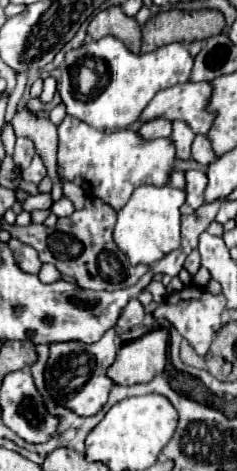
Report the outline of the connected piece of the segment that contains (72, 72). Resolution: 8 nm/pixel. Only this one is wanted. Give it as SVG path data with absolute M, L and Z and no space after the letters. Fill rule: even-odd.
M105 36L85 44L79 48L79 52L65 58L65 68L59 80L59 94L67 106L67 114L87 122L97 130L123 130L139 120L141 112L159 90L187 82L191 68L193 58L185 44L167 44L145 56L139 56L129 52L121 40ZM83 66L97 74L97 84L89 92L83 92L79 86L79 70Z

